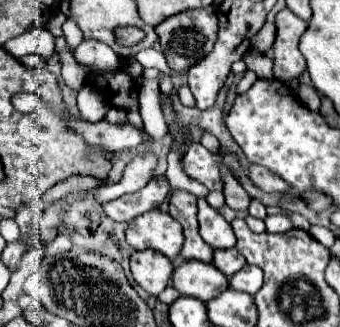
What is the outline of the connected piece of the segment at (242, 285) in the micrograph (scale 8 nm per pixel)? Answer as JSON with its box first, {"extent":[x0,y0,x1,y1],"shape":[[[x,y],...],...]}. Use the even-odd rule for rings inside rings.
{"extent":[229,266,263,294],"shape":[[[243,266],[233,278],[229,278],[229,286],[239,292],[257,294],[263,286],[263,270],[259,266]]]}

